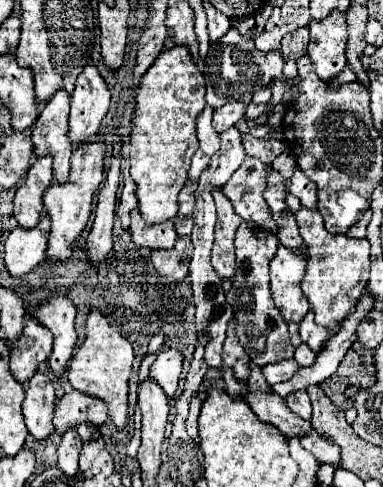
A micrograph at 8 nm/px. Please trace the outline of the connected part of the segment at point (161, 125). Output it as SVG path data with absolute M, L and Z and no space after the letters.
M187 46L163 50L137 86L129 164L131 178L137 184L139 212L145 222L165 222L177 216L177 194L185 186L191 156L199 146L195 118L205 108L203 96L205 78L197 70Z

